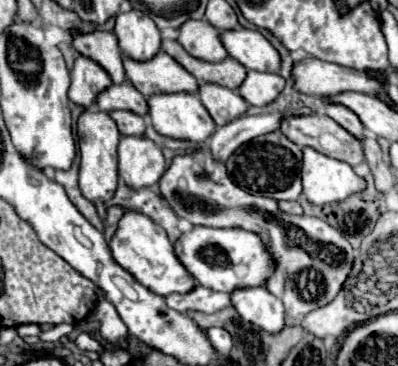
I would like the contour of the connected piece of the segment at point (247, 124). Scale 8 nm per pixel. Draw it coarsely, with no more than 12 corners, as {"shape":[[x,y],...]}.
{"shape":[[282,113],[242,115],[204,145],[226,161],[240,145],[280,127]]}

